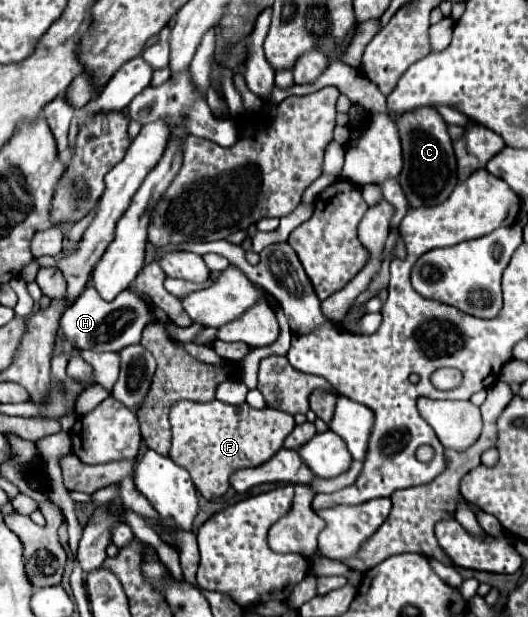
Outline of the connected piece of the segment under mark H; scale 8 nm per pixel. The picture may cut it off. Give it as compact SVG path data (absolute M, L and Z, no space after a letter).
M90 284L78 300L62 314L62 330L64 342L76 344L82 350L96 350L96 352L118 352L126 346L138 344L144 326L152 320L150 306L144 304L140 296L136 296L130 288L122 290L112 302L100 298L96 288Z

